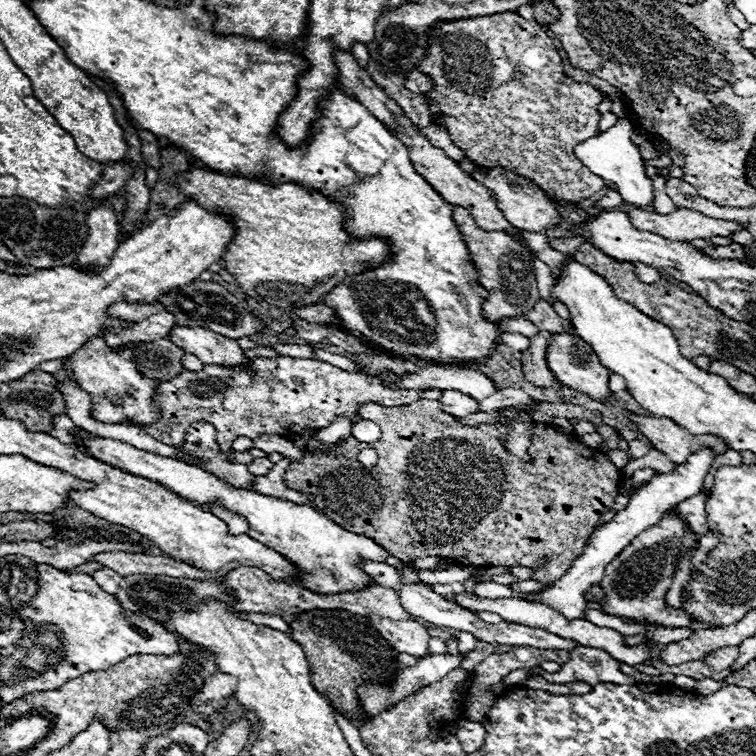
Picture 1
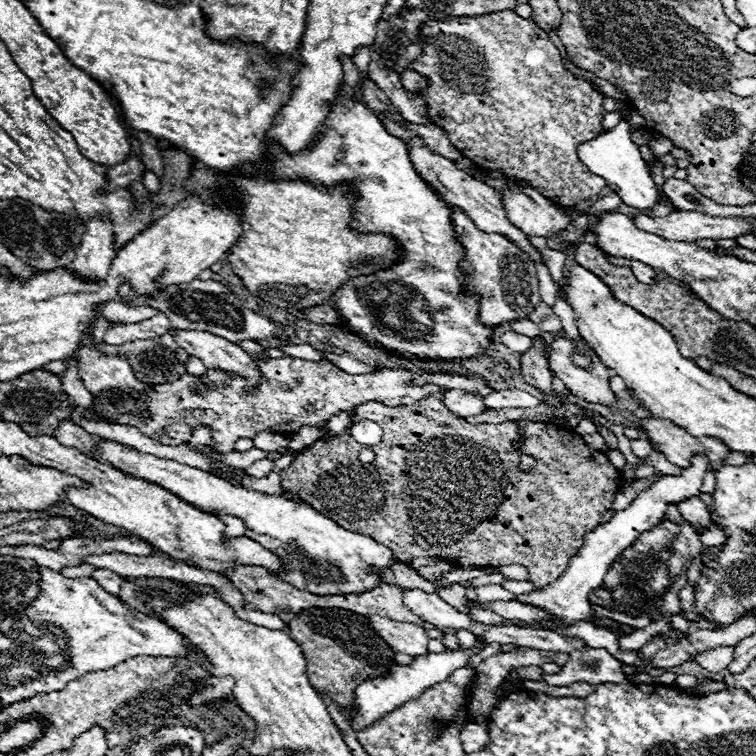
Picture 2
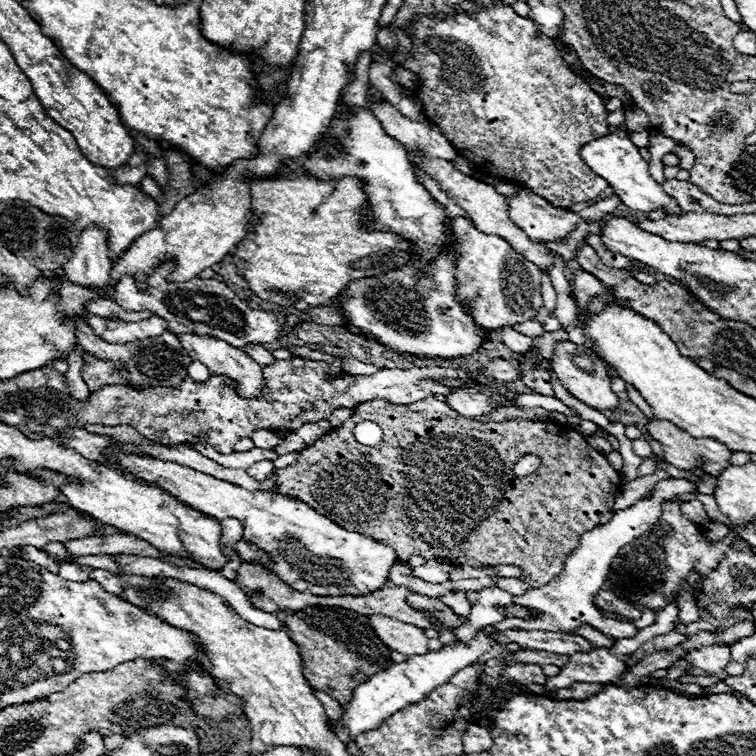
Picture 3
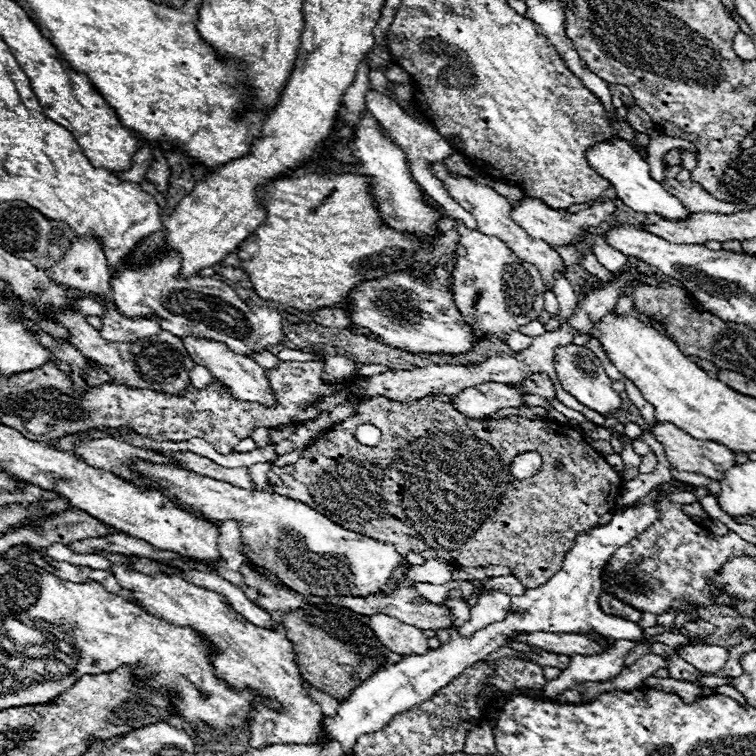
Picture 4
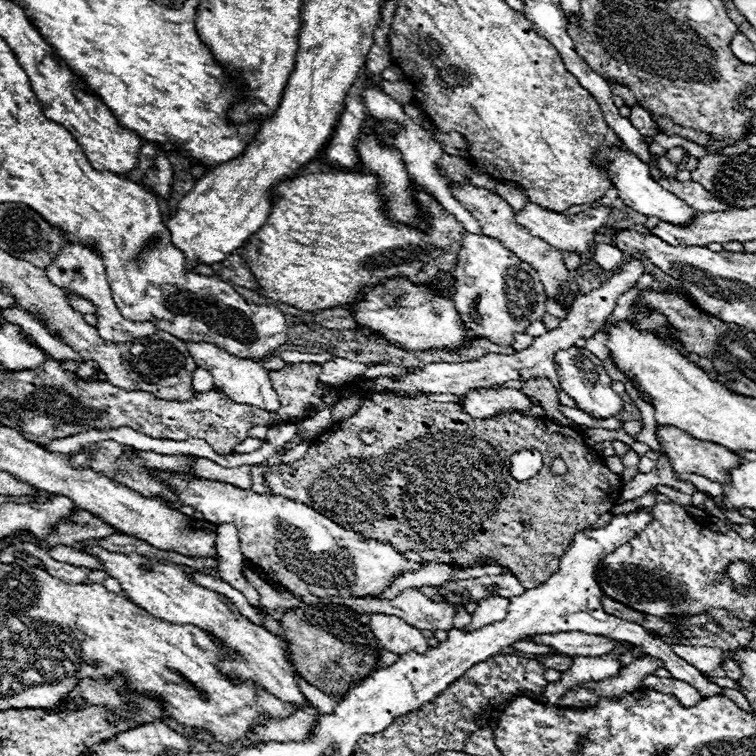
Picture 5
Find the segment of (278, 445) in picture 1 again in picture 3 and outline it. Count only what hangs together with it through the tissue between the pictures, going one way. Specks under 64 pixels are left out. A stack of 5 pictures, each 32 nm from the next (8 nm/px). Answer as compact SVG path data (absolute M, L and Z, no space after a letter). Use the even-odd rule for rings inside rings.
M258 430L250 436L258 448L276 448L280 440L270 432L270 430Z

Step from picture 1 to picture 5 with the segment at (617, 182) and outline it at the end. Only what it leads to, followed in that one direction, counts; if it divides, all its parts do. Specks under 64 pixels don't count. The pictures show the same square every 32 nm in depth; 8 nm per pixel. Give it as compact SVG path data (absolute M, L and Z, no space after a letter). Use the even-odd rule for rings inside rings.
M624 146L620 148L612 148L612 150L600 150L596 154L598 158L598 164L604 162L604 160L612 160L610 166L608 166L608 174L610 174L610 180L616 184L618 188L618 194L620 198L624 200L626 206L634 208L636 212L644 214L644 216L656 216L658 220L662 222L670 222L670 224L680 224L680 226L688 226L694 218L696 218L696 210L692 210L686 202L682 202L678 196L674 196L672 192L664 190L662 186L658 186L652 176L650 176L650 170L644 162L640 162L632 152L628 152Z

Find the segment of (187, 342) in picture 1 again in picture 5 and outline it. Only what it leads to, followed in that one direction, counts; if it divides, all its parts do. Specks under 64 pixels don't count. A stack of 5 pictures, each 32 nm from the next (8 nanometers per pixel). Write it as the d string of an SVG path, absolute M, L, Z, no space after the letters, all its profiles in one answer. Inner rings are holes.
M188 342L186 346L190 348L190 354L192 354L194 362L212 374L214 384L222 392L226 392L226 396L232 402L242 402L242 404L248 404L248 406L258 406L258 408L270 410L270 412L278 410L278 406L280 406L278 394L276 394L276 390L270 384L268 370L262 368L258 362L234 358L226 350L220 350L220 348L212 346L212 344L194 344L194 342Z

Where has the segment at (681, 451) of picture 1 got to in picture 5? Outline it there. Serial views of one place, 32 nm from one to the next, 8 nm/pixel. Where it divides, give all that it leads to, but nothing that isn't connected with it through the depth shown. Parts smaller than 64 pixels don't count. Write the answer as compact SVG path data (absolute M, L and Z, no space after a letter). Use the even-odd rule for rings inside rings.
M662 426L662 428L658 428L656 438L662 444L664 454L670 458L670 464L672 464L676 474L698 474L698 476L704 476L704 478L708 478L712 482L724 484L724 482L730 482L730 474L728 472L732 468L740 466L738 456L734 452L730 452L728 448L724 448L720 444L714 444L714 442L698 440L698 438L686 434L684 430L680 430L680 428Z

